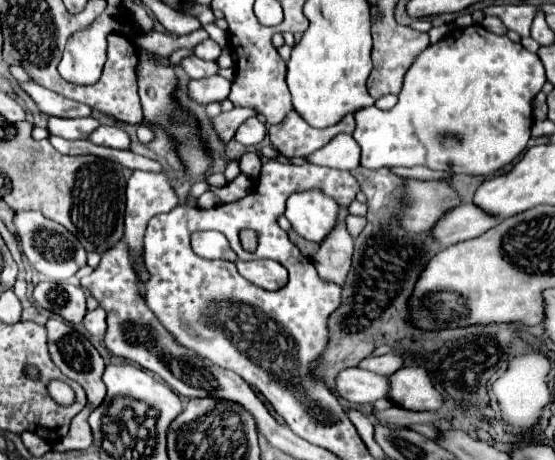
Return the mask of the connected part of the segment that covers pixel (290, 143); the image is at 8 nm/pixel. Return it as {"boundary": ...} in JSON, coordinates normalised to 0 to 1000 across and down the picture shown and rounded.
{"boundary":[[[524,239],[524,248],[517,248],[517,257],[485,278],[485,300],[488,313],[521,343],[532,339],[553,339],[564,335],[568,326],[582,322],[604,291],[632,291],[640,283],[640,261],[636,248],[625,248],[614,265],[607,265],[604,274],[593,278],[564,278],[557,274],[532,239]]]}

